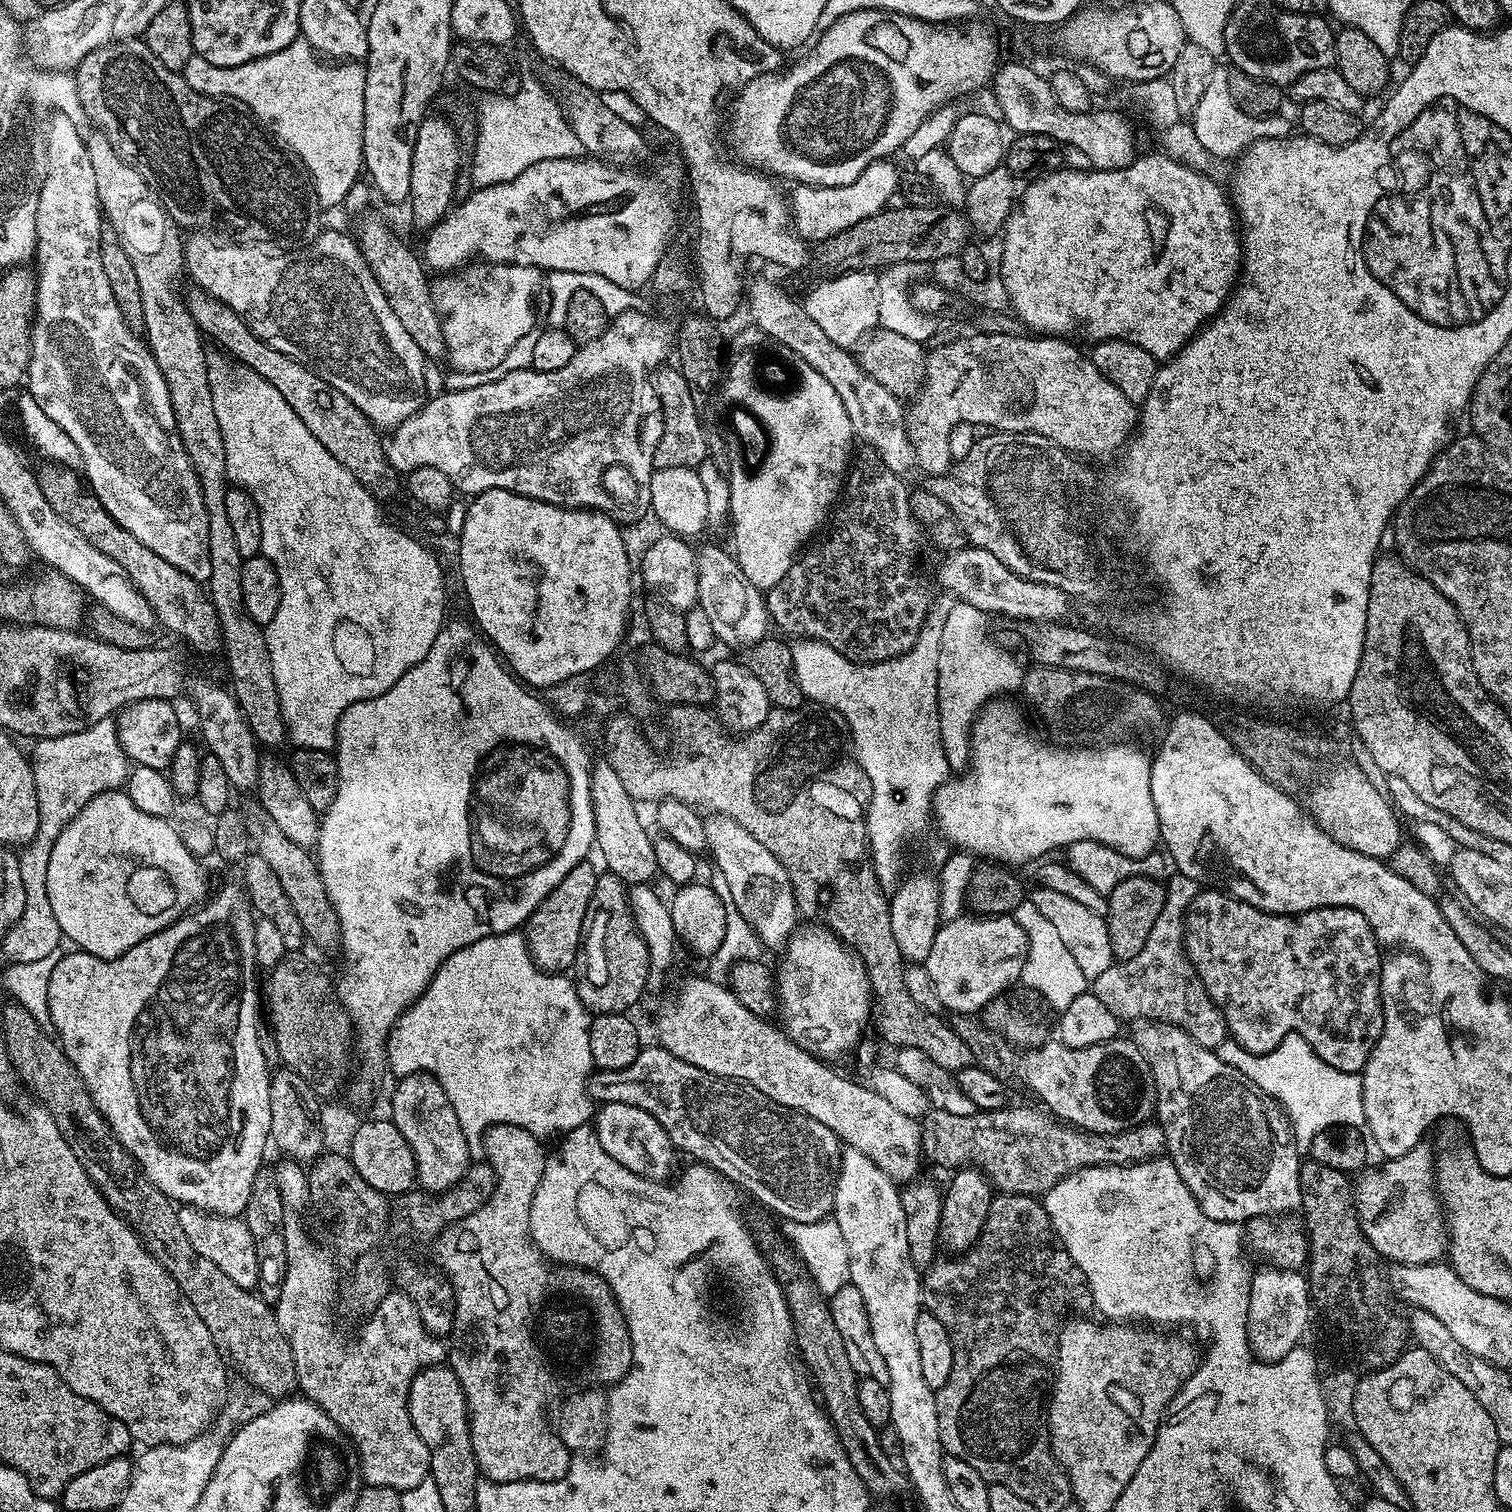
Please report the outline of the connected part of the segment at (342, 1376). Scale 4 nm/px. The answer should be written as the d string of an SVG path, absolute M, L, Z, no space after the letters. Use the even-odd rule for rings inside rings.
M303 1187L284 1188L284 1233L286 1234L286 1278L280 1287L280 1296L276 1299L274 1311L278 1318L278 1326L282 1330L282 1334L286 1338L286 1342L290 1342L290 1350L294 1354L294 1370L296 1371L296 1383L299 1391L303 1393L307 1399L313 1404L317 1404L320 1409L331 1418L341 1430L348 1435L352 1442L353 1448L360 1455L360 1475L365 1485L373 1484L374 1486L386 1486L393 1488L398 1493L410 1490L414 1486L418 1486L418 1482L429 1479L430 1469L428 1467L428 1447L426 1442L422 1442L422 1438L418 1438L418 1430L414 1430L414 1422L410 1422L410 1414L408 1413L408 1391L412 1385L412 1379L423 1370L430 1368L433 1364L441 1363L446 1356L446 1344L443 1339L432 1336L426 1330L426 1326L422 1326L422 1318L418 1318L418 1310L414 1307L414 1302L410 1302L410 1298L406 1298L406 1294L402 1294L399 1290L393 1290L383 1299L378 1307L371 1309L368 1321L360 1328L360 1333L353 1340L344 1340L340 1344L340 1332L336 1329L336 1316L330 1309L324 1308L324 1296L328 1296L332 1292L332 1268L328 1263L331 1262L333 1253L323 1248L310 1233L304 1229L304 1204L306 1205L306 1192Z

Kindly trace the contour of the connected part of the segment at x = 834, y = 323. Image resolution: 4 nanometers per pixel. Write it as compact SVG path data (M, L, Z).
M875 271L866 272L841 272L827 277L829 280L820 280L808 292L808 297L803 297L804 312L818 324L822 334L830 338L844 349L851 349L859 345L879 325L879 282L880 276Z

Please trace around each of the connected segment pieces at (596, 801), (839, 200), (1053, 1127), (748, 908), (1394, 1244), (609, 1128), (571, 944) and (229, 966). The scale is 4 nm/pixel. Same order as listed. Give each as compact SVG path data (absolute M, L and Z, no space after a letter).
M607 762L601 764L601 768L591 769L590 796L594 810L595 851L600 851L600 856L604 859L603 867L614 873L623 884L651 885L660 870L658 858L654 858L652 836L640 821L640 812L636 809L639 808L637 801L626 794L626 786L622 786L618 774L614 774L612 765Z
M888 158L875 160L846 186L823 188L817 184L796 184L792 196L790 192L790 211L796 231L805 241L819 242L854 226L854 222L862 222L862 218L883 212L889 207L891 200L888 199L897 195L900 186L901 173L896 172L892 162Z
M1009 1106L1007 1108L999 1108L993 1112L982 1112L977 1110L974 1114L949 1114L941 1108L929 1109L928 1113L920 1120L920 1148L925 1154L938 1166L948 1168L947 1170L955 1170L960 1167L975 1166L979 1168L992 1181L993 1185L1001 1193L1011 1194L1014 1196L1035 1196L1043 1197L1045 1192L1049 1192L1059 1180L1064 1180L1070 1174L1074 1174L1083 1168L1122 1168L1129 1164L1144 1164L1148 1160L1158 1160L1165 1155L1166 1152L1166 1134L1162 1130L1162 1126L1158 1122L1145 1122L1134 1126L1130 1130L1122 1130L1114 1134L1098 1134L1097 1132L1085 1132L1082 1128L1074 1128L1070 1124L1065 1124L1062 1120L1057 1120L1051 1112L1036 1108L1015 1108Z
M715 815L705 819L704 825L707 851L712 852L716 859L715 871L720 872L730 886L730 898L737 906L738 914L742 914L742 918L756 932L765 949L783 949L798 928L798 909L790 874L786 874L782 862L778 862L778 858L774 858L774 854L770 854L758 838L754 838L754 834L733 820Z
M1427 1139L1419 1140L1414 1147L1406 1150L1406 1154L1393 1160L1385 1159L1380 1162L1384 1164L1378 1165L1377 1168L1369 1167L1359 1177L1361 1180L1357 1179L1354 1184L1356 1212L1359 1214L1360 1225L1366 1238L1370 1238L1370 1246L1374 1246L1374 1250L1385 1261L1393 1260L1391 1263L1396 1266L1438 1264L1445 1259L1450 1248L1450 1224L1446 1219L1446 1208L1438 1191L1438 1156L1437 1153L1432 1153L1428 1143Z
M622 1102L600 1104L594 1112L594 1131L602 1150L634 1174L663 1181L667 1177L664 1175L672 1168L674 1149L670 1138L658 1122L646 1114L646 1110L638 1110L638 1106L626 1106Z
M592 862L574 866L560 885L532 911L523 929L524 939L528 942L528 952L536 967L549 974L564 974L572 963L577 963L582 952L582 941L586 935L586 921L590 915L594 886L598 868Z
M239 883L228 884L209 895L199 906L174 921L168 928L138 942L130 950L113 960L85 955L80 950L65 954L55 967L50 979L49 1014L58 1043L70 1058L70 1062L82 1074L82 1082L90 1090L98 1110L106 1118L112 1132L126 1146L128 1153L140 1164L140 1168L150 1178L158 1190L168 1195L168 1199L184 1206L205 1208L207 1212L217 1212L220 1216L240 1216L246 1202L250 1202L250 1186L254 1174L265 1163L264 1147L269 1147L270 1130L270 1069L262 1058L258 1046L256 1021L256 972L258 965L254 954L254 926L257 917L252 911L248 894Z

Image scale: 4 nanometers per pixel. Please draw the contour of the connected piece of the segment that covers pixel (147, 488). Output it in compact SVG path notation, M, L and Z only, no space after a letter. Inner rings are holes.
M59 116L55 117L55 120L57 118L56 124L54 120L46 128L48 134L48 177L42 186L42 194L38 198L38 214L36 215L34 266L37 272L37 317L32 325L32 353L28 363L26 392L27 395L34 398L34 402L38 402L38 406L42 406L46 418L58 422L58 426L62 426L62 430L66 430L66 434L70 434L70 438L74 438L74 446L78 446L84 459L82 472L86 477L87 487L90 489L91 495L98 497L100 507L109 512L114 518L114 522L118 522L118 526L130 530L130 534L134 534L134 538L138 538L138 542L142 542L142 546L150 546L150 550L154 550L154 554L166 558L166 562L170 562L170 566L178 566L196 580L207 582L210 578L210 526L208 525L206 502L202 496L202 486L176 429L176 419L166 386L166 378L162 378L162 370L158 370L158 362L154 362L147 343L138 335L137 329L123 317L114 293L110 290L109 279L106 278L105 271L102 270L99 253L99 226L102 221L102 213L98 198L98 186L94 183L94 169L90 167L85 137L83 135L80 137L80 132L72 125L70 117Z

